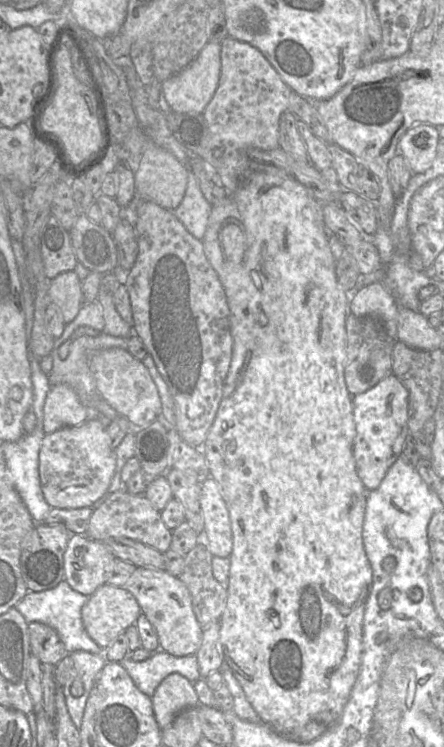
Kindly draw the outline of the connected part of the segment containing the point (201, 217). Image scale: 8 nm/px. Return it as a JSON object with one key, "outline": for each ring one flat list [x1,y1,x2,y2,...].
{"outline":[[191,169,188,173,188,183,185,195,179,206,172,212,189,233,196,239,203,240,212,206,202,194,195,174]]}

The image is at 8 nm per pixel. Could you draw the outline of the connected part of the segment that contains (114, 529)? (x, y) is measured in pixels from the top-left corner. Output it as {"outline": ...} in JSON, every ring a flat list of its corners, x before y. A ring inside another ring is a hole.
{"outline":[[125,489,112,493,96,508,90,517,85,535,93,540,105,541,109,538,129,538,155,548,161,553,170,549,172,530,166,527,160,511,143,495,133,495]]}

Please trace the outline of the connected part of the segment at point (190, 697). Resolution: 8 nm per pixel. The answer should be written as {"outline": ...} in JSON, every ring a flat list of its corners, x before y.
{"outline":[[178,673,165,677,151,699,161,729,168,727,183,710,201,705,193,683]]}

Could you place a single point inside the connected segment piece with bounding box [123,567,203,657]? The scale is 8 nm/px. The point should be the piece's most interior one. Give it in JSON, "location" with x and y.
{"location":[165,601]}

